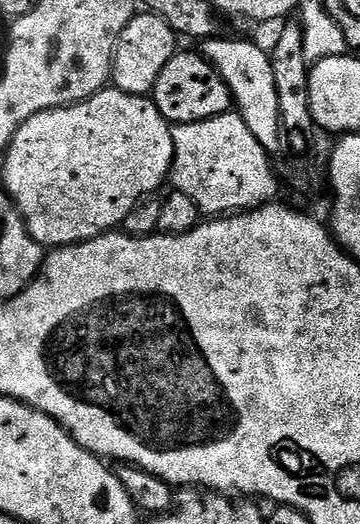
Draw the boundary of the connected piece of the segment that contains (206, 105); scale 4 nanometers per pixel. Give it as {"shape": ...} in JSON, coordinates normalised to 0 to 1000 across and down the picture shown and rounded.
{"shape":[[[489,97],[458,134],[447,134],[447,149],[436,149],[425,189],[436,210],[447,210],[447,218],[478,240],[592,227],[597,221],[625,219],[647,206],[636,164],[625,164],[606,134],[550,97]]]}

